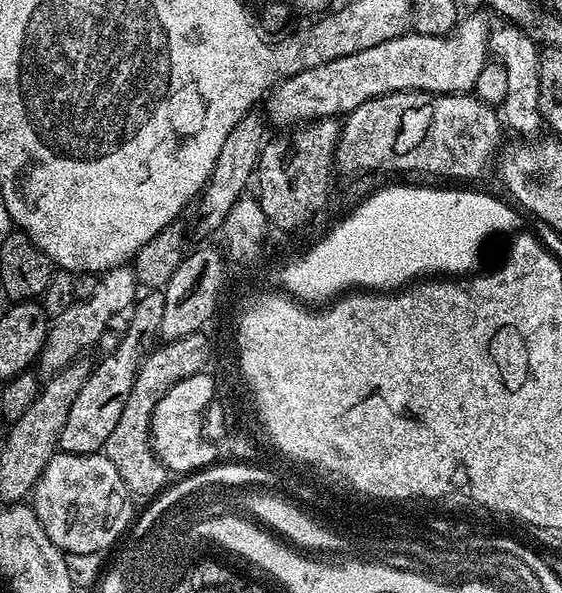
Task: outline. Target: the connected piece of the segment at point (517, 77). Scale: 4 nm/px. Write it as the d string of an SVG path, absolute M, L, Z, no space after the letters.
M511 24L495 25L490 30L488 43L489 53L493 61L498 62L508 72L508 96L500 107L501 117L505 125L510 126L518 136L534 136L538 129L543 129L542 112L540 110L540 46L534 38L525 34L518 26Z

